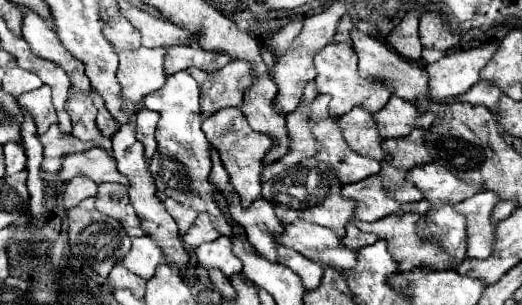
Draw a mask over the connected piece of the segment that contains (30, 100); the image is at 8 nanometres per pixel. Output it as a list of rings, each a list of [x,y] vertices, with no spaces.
[[[43,85],[31,93],[23,93],[17,99],[19,99],[21,107],[27,109],[29,115],[33,117],[39,135],[45,133],[53,123],[57,123],[57,115],[51,105],[51,91],[47,85]]]

